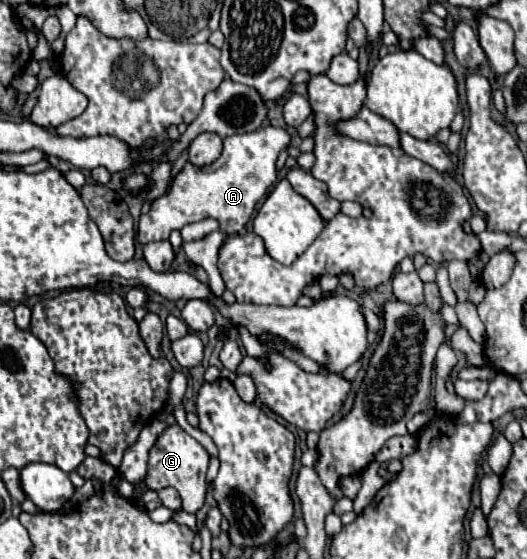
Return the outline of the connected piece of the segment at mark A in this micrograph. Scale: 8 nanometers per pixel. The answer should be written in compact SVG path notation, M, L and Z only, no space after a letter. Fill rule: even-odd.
M264 126L252 134L224 138L222 154L212 162L212 166L194 166L192 162L186 162L172 180L170 190L152 202L150 210L140 216L140 244L148 244L152 240L168 240L172 230L180 230L182 226L200 222L204 218L218 220L220 232L226 236L236 236L240 230L244 230L258 200L264 198L272 184L278 180L274 162L278 154L288 146L290 134L284 128Z

